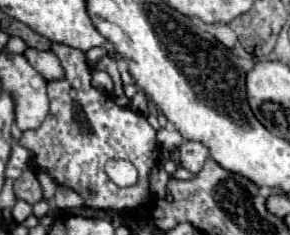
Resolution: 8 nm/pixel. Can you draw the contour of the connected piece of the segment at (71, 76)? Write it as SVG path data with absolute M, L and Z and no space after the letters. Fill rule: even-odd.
M53 44L51 52L59 58L63 66L63 78L61 80L51 80L47 82L47 92L51 100L49 114L45 122L29 132L23 132L19 138L19 144L27 148L33 154L33 166L41 172L47 172L59 186L75 190L87 208L95 210L117 210L117 212L129 212L137 216L147 216L149 214L149 204L151 204L151 192L149 192L149 174L155 168L155 164L161 158L161 148L157 146L155 130L147 122L145 116L131 108L121 108L115 104L113 96L107 92L101 92L91 86L91 66L85 60L85 54L81 50L75 50L65 44ZM123 158L129 160L137 170L139 170L139 182L131 188L119 188L109 180L105 174L105 164L109 160Z

